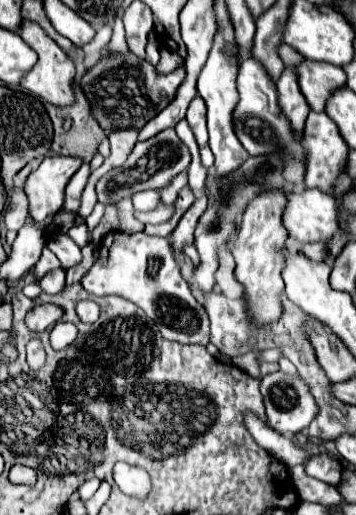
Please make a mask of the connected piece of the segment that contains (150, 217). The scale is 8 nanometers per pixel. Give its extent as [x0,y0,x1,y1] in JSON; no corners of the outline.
[135,204,175,224]

